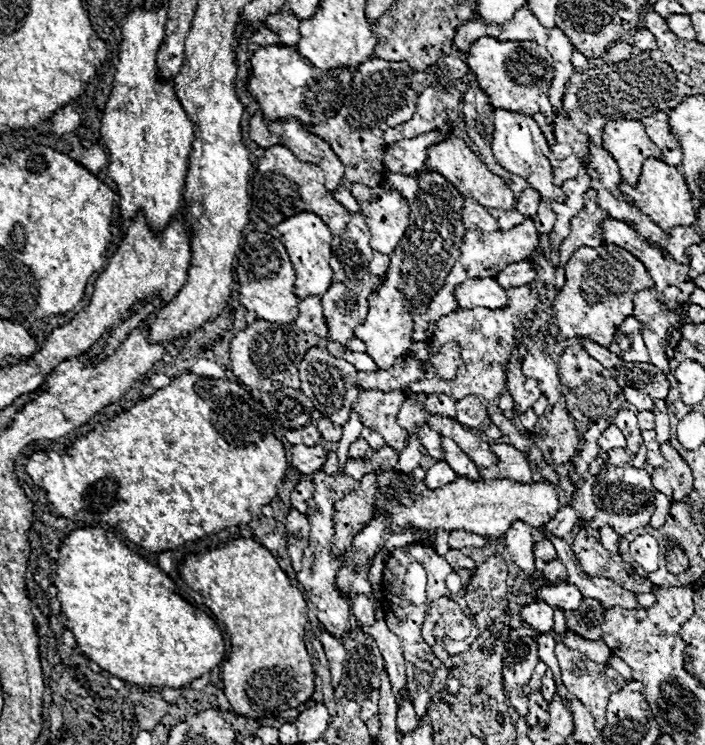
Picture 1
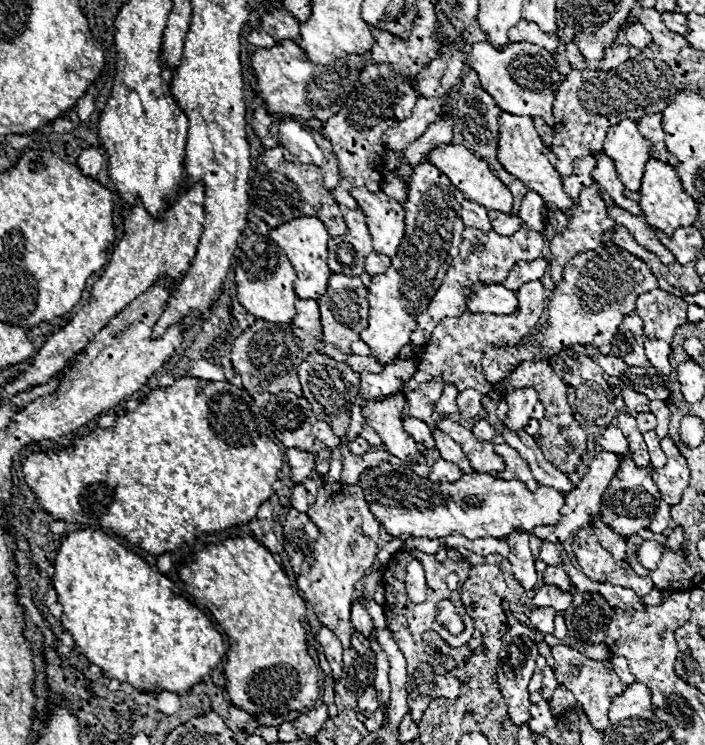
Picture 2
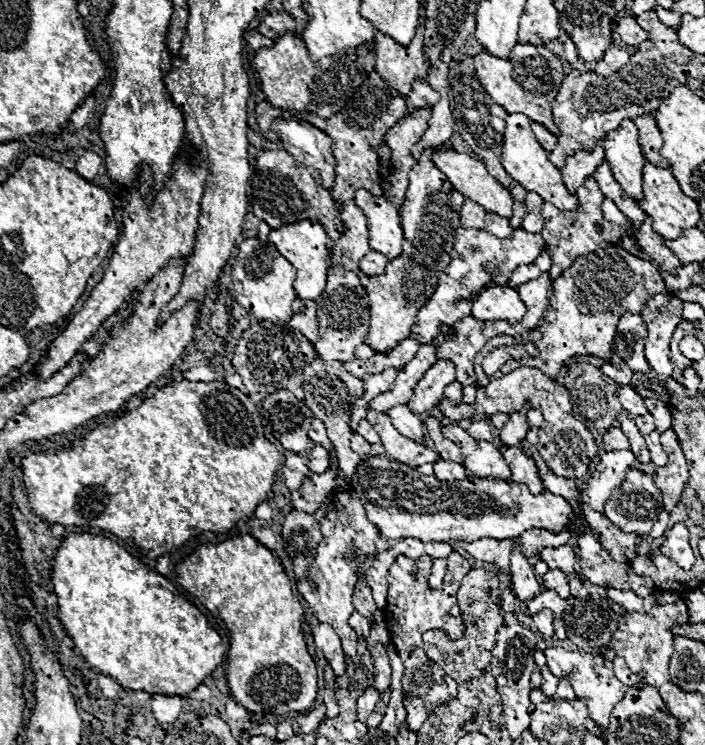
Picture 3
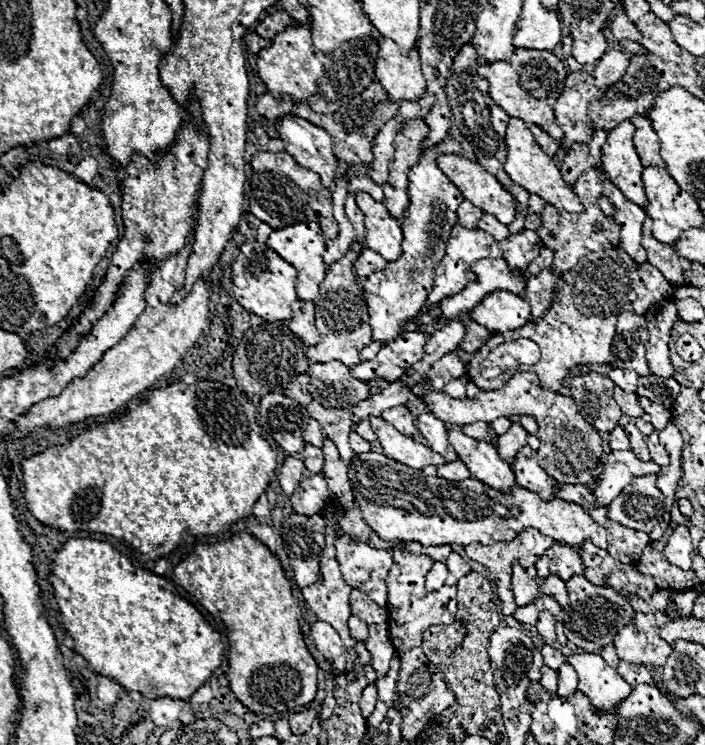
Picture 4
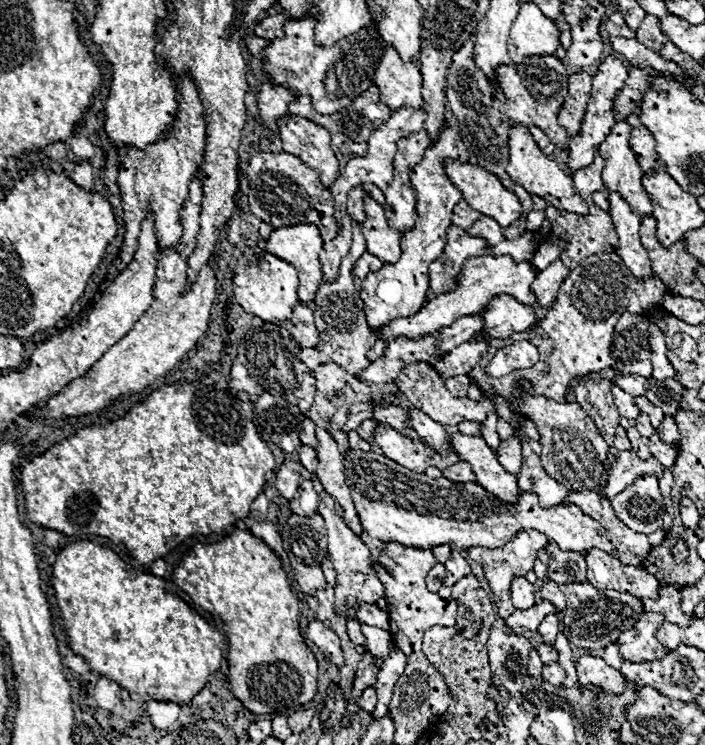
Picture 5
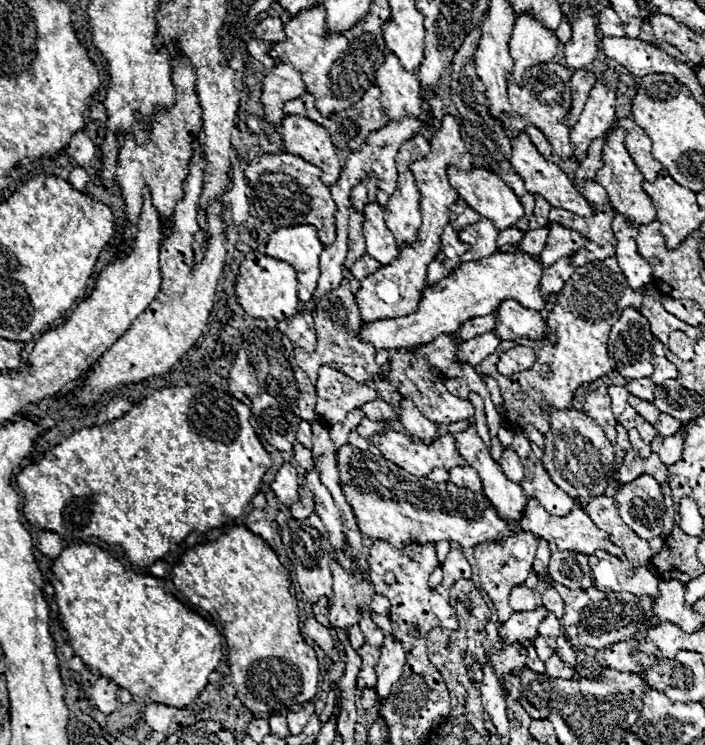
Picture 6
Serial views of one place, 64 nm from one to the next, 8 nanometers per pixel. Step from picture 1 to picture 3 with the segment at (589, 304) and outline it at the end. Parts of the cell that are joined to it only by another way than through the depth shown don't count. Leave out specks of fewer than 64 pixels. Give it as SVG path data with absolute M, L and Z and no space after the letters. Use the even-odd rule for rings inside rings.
M620 246L608 248L608 254L600 258L598 254L590 252L586 256L580 256L558 280L554 280L550 306L546 310L546 324L548 330L528 330L524 334L516 336L498 336L490 340L480 352L478 352L478 372L476 380L480 386L486 386L490 378L482 374L480 362L482 358L496 346L502 344L514 344L514 342L526 342L532 340L536 348L540 350L540 356L536 360L520 360L506 364L500 372L494 374L494 378L502 378L506 372L512 372L520 366L534 366L542 370L548 378L558 378L558 372L562 370L562 364L568 362L574 356L598 356L608 360L612 356L612 340L616 336L616 324L622 316L622 312L642 312L646 308L646 302L656 296L668 292L664 278L660 276L658 268L652 266L648 260L636 258L630 252L626 252ZM622 260L622 262L616 262Z

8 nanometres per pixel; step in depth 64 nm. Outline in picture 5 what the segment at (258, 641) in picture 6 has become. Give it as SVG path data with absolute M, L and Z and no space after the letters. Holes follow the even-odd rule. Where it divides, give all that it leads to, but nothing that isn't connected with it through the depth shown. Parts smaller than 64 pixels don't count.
M234 530L225 535L222 540L212 543L203 544L197 542L192 546L189 551L183 556L178 568L174 570L172 574L172 580L192 598L194 604L206 608L212 616L220 616L220 620L226 624L226 638L228 638L228 666L230 666L230 672L228 672L228 682L232 684L232 692L234 696L254 714L286 714L288 710L292 710L294 706L300 706L300 704L306 704L314 698L316 694L316 678L318 678L318 664L316 664L316 658L312 654L312 650L306 646L302 634L300 634L300 626L298 626L298 620L300 620L300 610L298 610L298 598L296 594L292 592L290 588L290 582L288 582L288 576L278 560L278 556L256 536L252 536L250 532L244 532L244 530Z

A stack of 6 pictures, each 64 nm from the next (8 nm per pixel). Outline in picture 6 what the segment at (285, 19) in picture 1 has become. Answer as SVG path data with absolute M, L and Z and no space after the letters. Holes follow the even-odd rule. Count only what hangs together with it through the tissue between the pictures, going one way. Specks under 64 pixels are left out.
M264 18L256 28L254 28L254 38L262 40L262 42L284 42L286 34L282 30L282 20L280 18Z

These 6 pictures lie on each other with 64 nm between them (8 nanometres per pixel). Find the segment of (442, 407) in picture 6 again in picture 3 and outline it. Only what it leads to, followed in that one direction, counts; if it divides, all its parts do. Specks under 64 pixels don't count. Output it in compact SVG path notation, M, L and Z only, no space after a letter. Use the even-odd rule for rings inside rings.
M518 368L510 374L506 374L500 380L492 380L486 388L478 388L476 394L476 402L474 404L458 404L452 406L452 402L448 398L440 398L438 400L438 410L442 412L444 418L452 420L452 422L460 422L460 420L472 420L478 414L484 414L486 418L494 416L494 414L510 414L510 412L518 412L522 410L522 406L530 400L530 408L536 410L540 408L544 422L538 430L538 454L542 456L542 460L546 462L546 466L556 474L556 476L564 476L568 480L578 480L578 478L586 478L590 474L592 468L592 458L596 458L598 454L598 442L594 438L594 434L574 416L572 410L572 400L568 390L558 384L558 382L550 382L540 370L536 368Z

